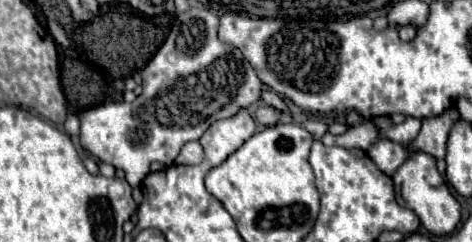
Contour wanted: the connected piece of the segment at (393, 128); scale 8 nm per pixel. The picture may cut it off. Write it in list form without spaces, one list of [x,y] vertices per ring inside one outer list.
[[[375,117],[373,121],[381,127],[381,133],[385,137],[389,137],[391,141],[397,141],[397,143],[409,143],[409,141],[413,141],[417,137],[417,133],[419,133],[419,127],[421,127],[421,121],[415,119],[415,117],[407,117],[399,125],[393,125],[389,117]]]

